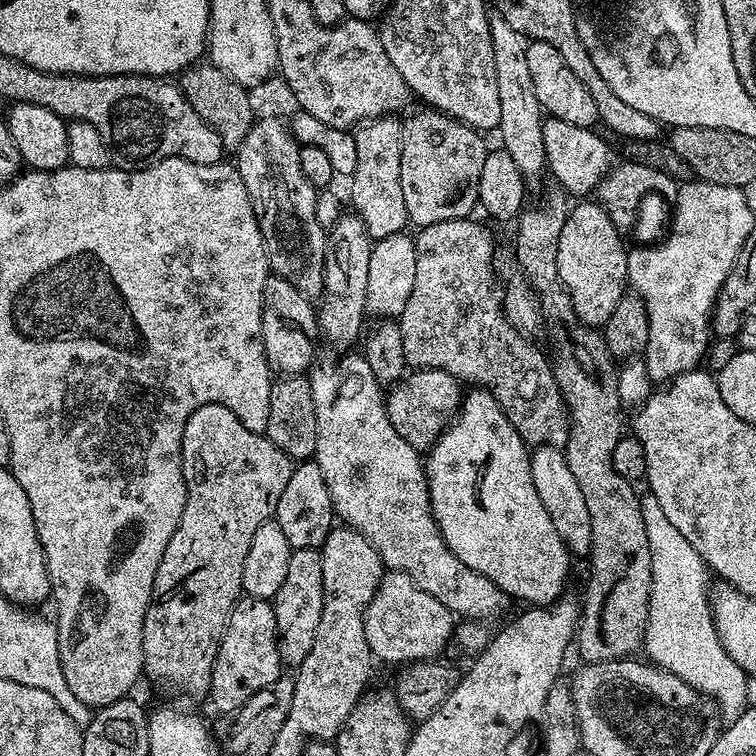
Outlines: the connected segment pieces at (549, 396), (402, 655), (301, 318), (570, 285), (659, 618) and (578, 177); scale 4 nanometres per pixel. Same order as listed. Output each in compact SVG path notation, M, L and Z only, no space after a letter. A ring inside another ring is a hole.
M475 219L451 220L450 222L434 222L430 226L419 229L415 233L414 239L418 250L418 270L414 274L414 290L410 290L410 298L406 301L406 310L398 318L400 329L402 330L402 350L405 361L413 369L433 368L434 370L446 370L450 374L468 386L479 386L486 389L490 395L498 402L498 406L510 418L514 430L523 438L525 444L529 446L539 446L549 444L558 449L563 449L568 442L568 407L564 404L564 399L560 393L558 382L552 373L552 366L547 355L544 356L531 344L529 337L521 332L511 320L504 314L501 289L496 289L496 276L492 273L492 236L480 224L475 224Z
M385 571L380 579L378 590L370 602L370 606L364 612L364 629L366 630L366 642L370 646L373 657L377 661L385 660L388 664L407 665L409 662L428 662L450 644L450 637L454 632L454 614L438 598L426 594L414 581L401 572Z
M275 274L269 275L262 294L262 342L273 373L299 376L313 367L317 359L318 312L312 304L293 284Z
M576 202L569 207L568 217L562 226L562 234L558 234L558 274L570 294L570 302L574 302L574 314L584 324L591 328L600 328L614 314L614 306L629 291L628 255L629 249L624 249L625 237L614 226L610 214L595 202Z
M644 494L639 497L639 503L642 506L642 518L646 522L646 539L650 542L650 554L652 555L652 593L648 603L648 625L644 631L643 651L648 651L647 659L655 667L663 668L664 671L682 678L699 692L701 696L708 696L715 700L721 713L740 714L749 707L748 683L750 677L747 672L741 670L738 662L726 654L722 642L716 633L714 618L712 617L712 601L710 599L710 569L704 563L698 550L682 538L682 534L668 521L662 506L658 506L658 498L651 494Z
M548 116L542 126L542 138L546 146L546 168L557 185L572 198L584 198L595 193L607 172L614 167L612 148L599 136L599 131L570 126L570 122L562 122L558 118ZM576 196L576 197L575 197Z

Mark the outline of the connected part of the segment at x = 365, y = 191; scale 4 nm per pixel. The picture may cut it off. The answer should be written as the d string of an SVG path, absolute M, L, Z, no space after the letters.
M395 115L379 116L355 129L358 146L358 166L350 177L352 204L373 241L390 238L404 232L410 221L406 210L406 198L402 198L402 130L401 121Z

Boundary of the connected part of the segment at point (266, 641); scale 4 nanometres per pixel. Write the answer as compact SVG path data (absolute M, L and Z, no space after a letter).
M244 596L236 601L218 646L208 687L210 701L218 711L235 714L243 704L250 702L250 698L254 698L254 694L258 694L258 690L281 679L280 671L282 665L276 645L276 619L272 604L253 596Z

